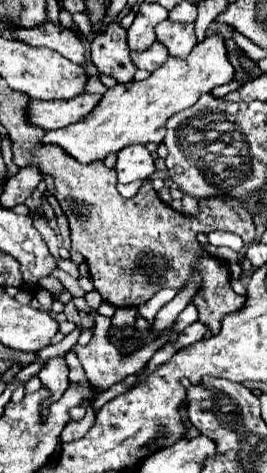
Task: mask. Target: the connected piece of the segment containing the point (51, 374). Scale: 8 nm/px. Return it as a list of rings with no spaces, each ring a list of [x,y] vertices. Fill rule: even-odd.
[[[52,358],[44,364],[44,368],[40,370],[38,374],[42,386],[48,390],[48,398],[42,402],[42,416],[46,418],[48,414],[48,408],[52,402],[56,402],[68,388],[68,366],[66,366],[66,360],[64,358]]]

